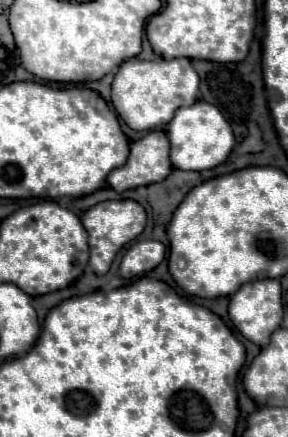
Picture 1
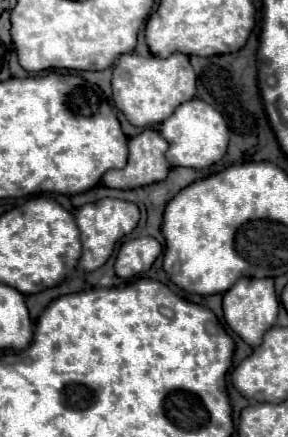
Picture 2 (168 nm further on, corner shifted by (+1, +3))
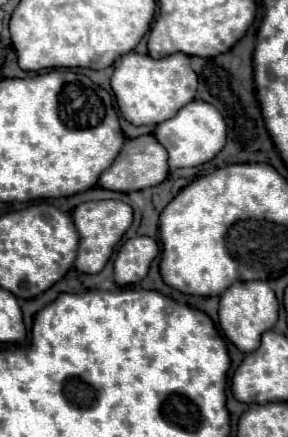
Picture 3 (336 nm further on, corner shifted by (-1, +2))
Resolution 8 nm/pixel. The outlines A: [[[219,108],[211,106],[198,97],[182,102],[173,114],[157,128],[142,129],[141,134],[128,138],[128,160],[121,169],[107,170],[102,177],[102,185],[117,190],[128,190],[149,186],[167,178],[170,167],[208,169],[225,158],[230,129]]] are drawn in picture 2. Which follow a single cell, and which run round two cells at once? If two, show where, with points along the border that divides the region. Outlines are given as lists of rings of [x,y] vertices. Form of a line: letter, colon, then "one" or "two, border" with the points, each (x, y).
A: two, border (157, 128), (161, 136), (168, 143), (165, 158), (170, 166)

